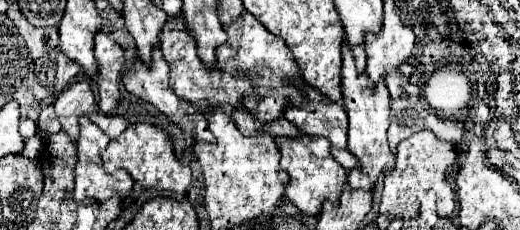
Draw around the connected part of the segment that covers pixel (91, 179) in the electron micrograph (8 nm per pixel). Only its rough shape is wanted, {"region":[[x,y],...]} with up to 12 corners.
{"region":[[80,118],[74,200],[130,198],[128,172],[106,174],[106,132]]}

